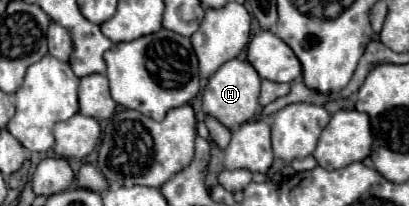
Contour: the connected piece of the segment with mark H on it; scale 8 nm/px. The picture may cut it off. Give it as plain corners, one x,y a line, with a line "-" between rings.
241,59
227,61
209,79
209,83
207,83
205,91
203,91
203,111
207,115
217,117
229,129
235,127
235,125
247,123
259,111
259,101
257,101
259,99
259,85
261,85
261,77
253,69
253,65
249,65
249,61
245,61
245,59
243,61

